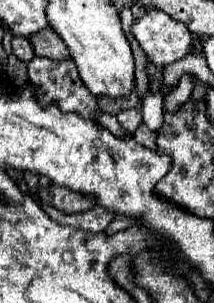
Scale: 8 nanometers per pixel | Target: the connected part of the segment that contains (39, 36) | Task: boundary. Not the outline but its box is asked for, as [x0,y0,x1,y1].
[29,28,69,58]

